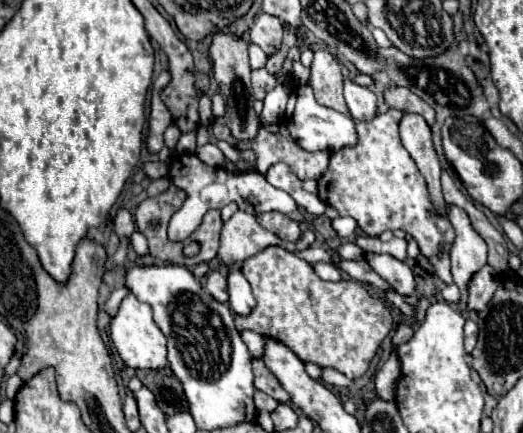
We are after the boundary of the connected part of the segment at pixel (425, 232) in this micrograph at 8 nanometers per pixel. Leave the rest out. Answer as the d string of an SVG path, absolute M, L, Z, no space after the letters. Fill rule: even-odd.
M391 109L377 115L373 121L355 121L359 143L357 147L345 147L331 155L329 169L319 179L319 197L327 205L335 207L339 215L353 217L367 237L379 237L383 231L395 229L409 233L417 241L421 255L433 265L437 277L451 285L449 247L453 245L453 225L449 223L447 213L437 215L423 175L401 145L401 117L403 111Z

